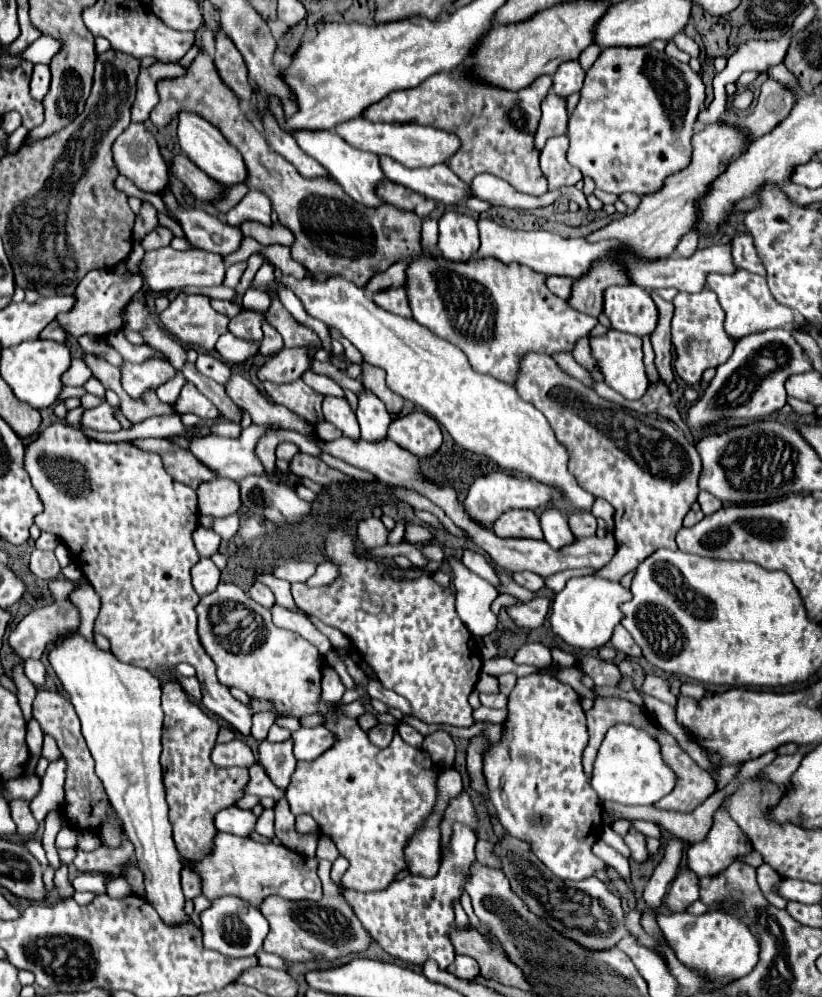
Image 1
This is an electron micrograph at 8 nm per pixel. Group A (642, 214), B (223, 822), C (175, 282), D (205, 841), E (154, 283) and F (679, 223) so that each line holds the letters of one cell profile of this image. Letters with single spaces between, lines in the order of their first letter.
A F
B
C E
D

